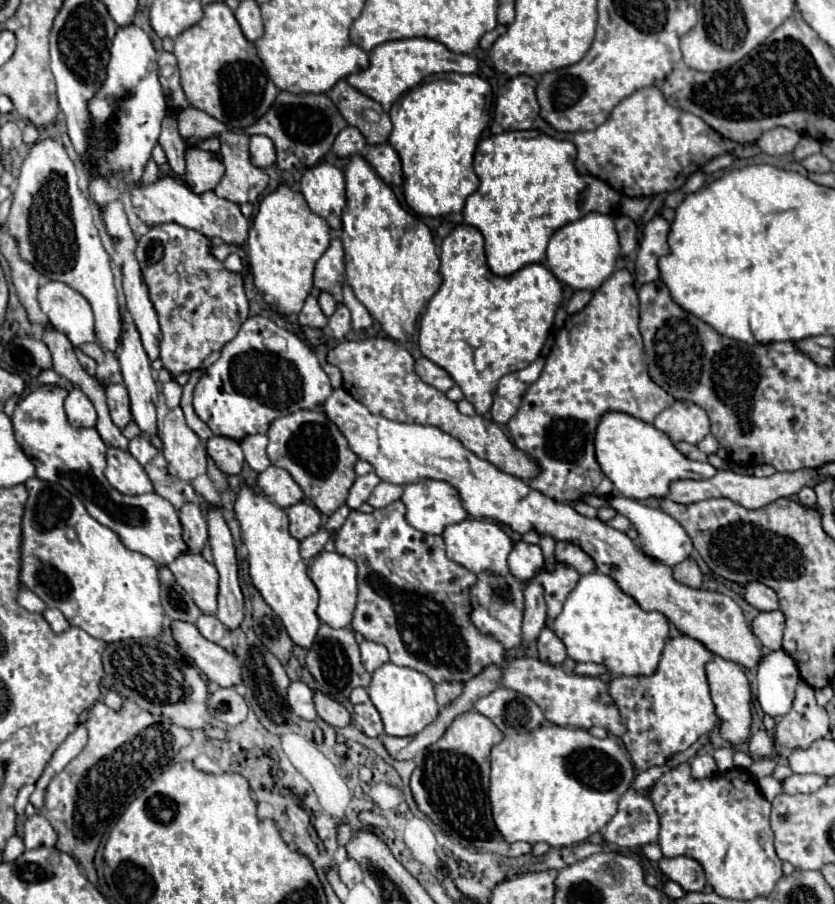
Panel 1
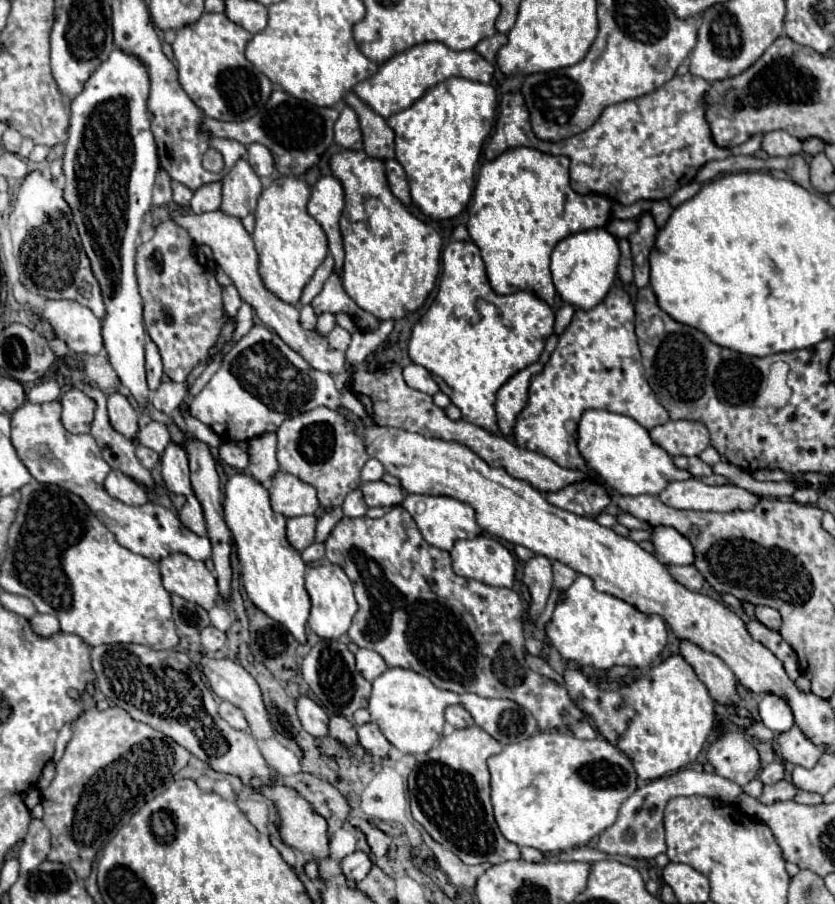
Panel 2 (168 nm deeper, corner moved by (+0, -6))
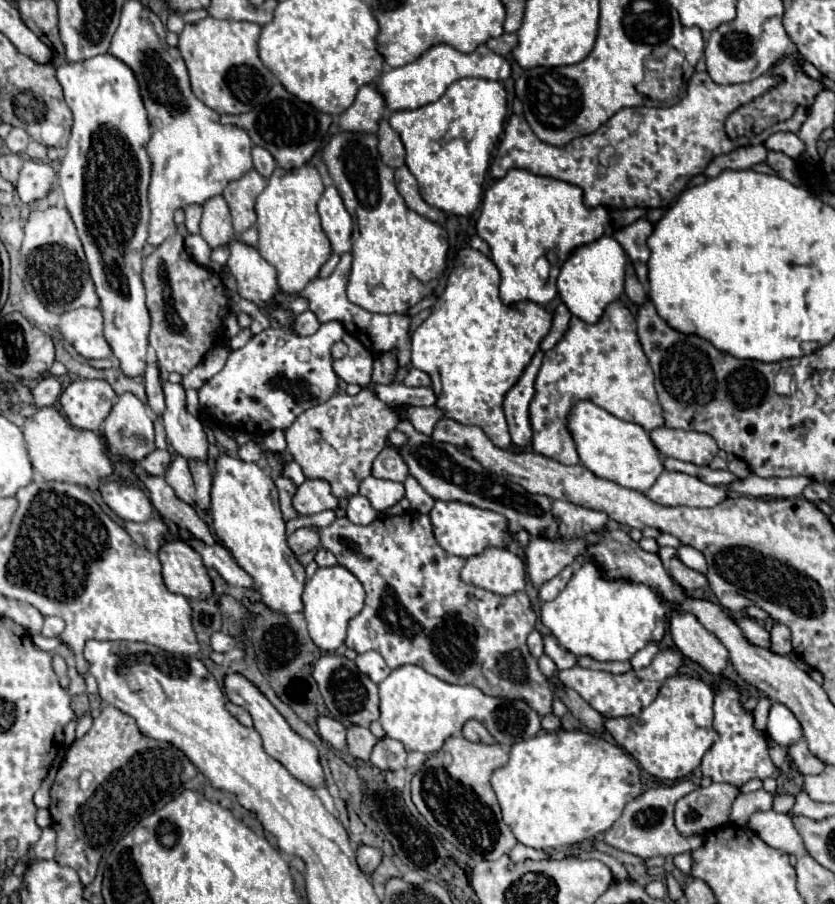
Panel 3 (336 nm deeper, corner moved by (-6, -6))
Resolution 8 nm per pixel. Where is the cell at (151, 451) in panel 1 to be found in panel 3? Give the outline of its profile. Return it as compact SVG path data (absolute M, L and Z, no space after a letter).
M155 450L155 452L151 452L151 456L147 456L147 460L143 460L141 468L147 476L163 476L169 464L171 464L169 452L167 450Z

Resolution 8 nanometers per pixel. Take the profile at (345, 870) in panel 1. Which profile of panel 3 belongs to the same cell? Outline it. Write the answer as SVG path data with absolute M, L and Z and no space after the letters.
M359 846L359 850L357 850L357 864L359 864L359 868L367 874L367 876L371 876L373 874L373 870L381 864L381 850L379 848L373 848L373 846Z

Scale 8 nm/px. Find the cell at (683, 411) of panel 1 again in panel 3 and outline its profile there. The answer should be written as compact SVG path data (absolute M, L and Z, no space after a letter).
M655 428L649 434L657 452L665 458L677 458L697 466L707 466L719 452L715 440L709 434L673 430L673 428Z

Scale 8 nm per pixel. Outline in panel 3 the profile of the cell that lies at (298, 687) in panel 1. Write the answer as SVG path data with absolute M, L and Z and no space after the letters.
M321 716L317 720L317 730L319 730L319 736L323 738L323 742L327 742L329 746L333 746L339 752L347 750L347 738L345 738L347 730L341 722L337 722L335 718L329 718L329 716Z

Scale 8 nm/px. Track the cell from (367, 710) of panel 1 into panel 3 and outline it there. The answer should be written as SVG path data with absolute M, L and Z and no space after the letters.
M385 736L373 748L371 764L377 766L383 772L393 772L393 770L405 768L405 758L407 758L407 752L405 752L403 744L399 744L397 740Z

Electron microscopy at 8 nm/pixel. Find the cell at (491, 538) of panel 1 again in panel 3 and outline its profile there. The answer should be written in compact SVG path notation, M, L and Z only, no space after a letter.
M487 548L483 554L465 560L465 566L461 570L461 580L465 584L473 584L477 588L489 590L499 596L511 596L515 592L525 590L525 564L519 556L511 554L507 548Z

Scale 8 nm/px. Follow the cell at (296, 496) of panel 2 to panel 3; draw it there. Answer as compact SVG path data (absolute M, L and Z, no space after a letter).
M305 480L293 496L293 506L303 516L317 514L329 508L335 510L339 506L339 498L331 494L331 488L325 480Z

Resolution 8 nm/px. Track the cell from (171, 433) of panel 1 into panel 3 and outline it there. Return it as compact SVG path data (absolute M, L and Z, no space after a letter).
M177 456L167 474L165 474L165 482L173 488L175 496L187 504L195 504L195 486L193 486L193 478L191 478L191 472L189 472L189 464L183 456Z

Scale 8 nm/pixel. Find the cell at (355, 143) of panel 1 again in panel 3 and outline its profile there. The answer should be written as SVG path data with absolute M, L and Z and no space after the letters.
M365 84L359 88L351 108L341 114L341 128L375 134L379 130L379 120L383 120L385 114L387 108L381 92L373 84Z

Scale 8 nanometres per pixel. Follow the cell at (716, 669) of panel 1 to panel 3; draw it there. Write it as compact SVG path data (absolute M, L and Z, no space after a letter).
M673 610L669 618L669 632L675 646L693 662L701 664L711 674L721 674L727 666L729 652L721 640L703 628L703 624L691 614Z

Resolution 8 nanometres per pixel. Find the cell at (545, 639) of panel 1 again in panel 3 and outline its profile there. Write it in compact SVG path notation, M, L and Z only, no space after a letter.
M533 630L533 632L529 634L527 646L529 646L529 652L531 652L533 658L539 658L539 656L543 654L543 638L541 638L541 634L539 634L537 630Z

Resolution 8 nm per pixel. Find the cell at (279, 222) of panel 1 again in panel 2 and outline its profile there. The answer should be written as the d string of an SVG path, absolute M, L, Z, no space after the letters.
M281 176L263 190L255 210L253 242L259 254L259 276L269 292L287 304L297 306L305 284L327 256L327 236L323 228L307 214L309 188L299 178Z

